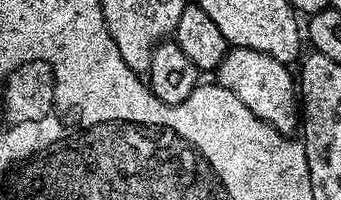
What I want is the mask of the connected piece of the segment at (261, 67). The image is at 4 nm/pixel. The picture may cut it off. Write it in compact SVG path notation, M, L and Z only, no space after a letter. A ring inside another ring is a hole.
M238 47L229 49L223 61L219 64L216 71L217 83L222 87L230 90L238 98L241 98L242 104L246 106L256 117L262 118L271 125L276 132L284 135L293 135L293 132L300 124L300 103L298 99L298 90L291 69L274 58L270 58L268 54L262 54L260 51L250 50L249 48Z

